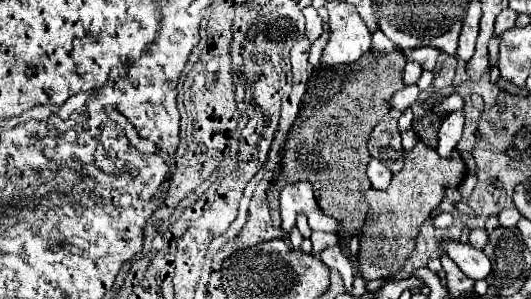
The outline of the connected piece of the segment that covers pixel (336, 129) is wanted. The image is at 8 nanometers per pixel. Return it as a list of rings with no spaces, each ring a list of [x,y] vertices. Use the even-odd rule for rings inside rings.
[[[392,50],[388,55],[369,51],[360,60],[344,66],[328,68],[328,64],[322,62],[314,68],[302,110],[280,152],[280,176],[268,188],[268,206],[276,228],[280,226],[278,196],[282,188],[294,182],[310,182],[314,186],[318,206],[340,222],[340,236],[344,240],[352,240],[354,234],[360,234],[368,210],[364,200],[360,200],[360,192],[370,188],[370,180],[366,178],[366,166],[370,162],[368,136],[384,114],[388,114],[388,100],[404,88],[404,80],[376,78],[402,78],[404,66],[406,56],[400,50]]]

